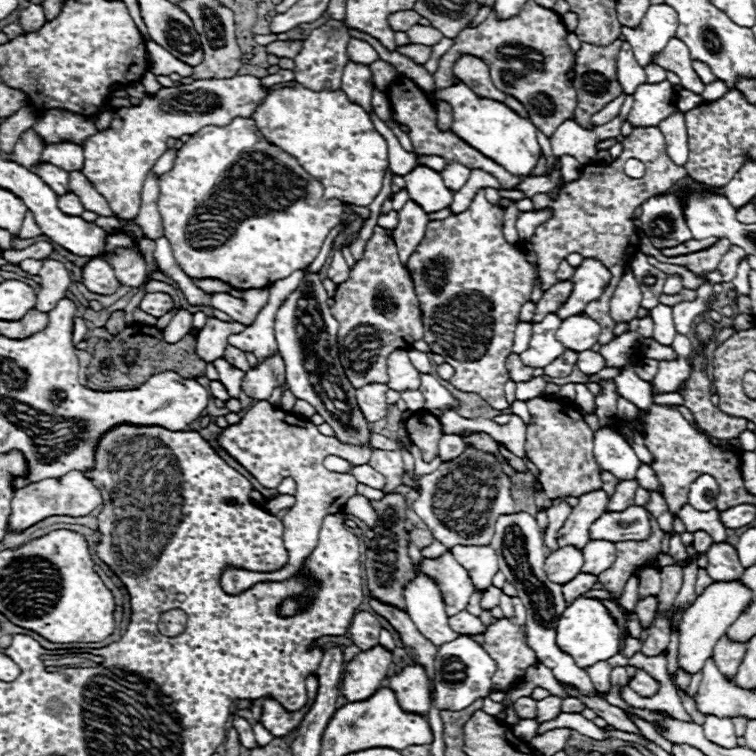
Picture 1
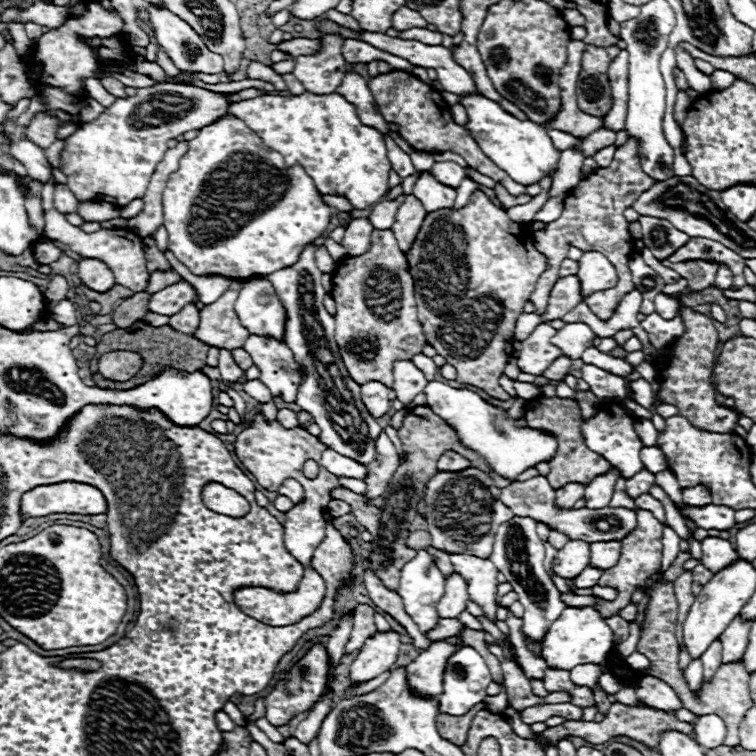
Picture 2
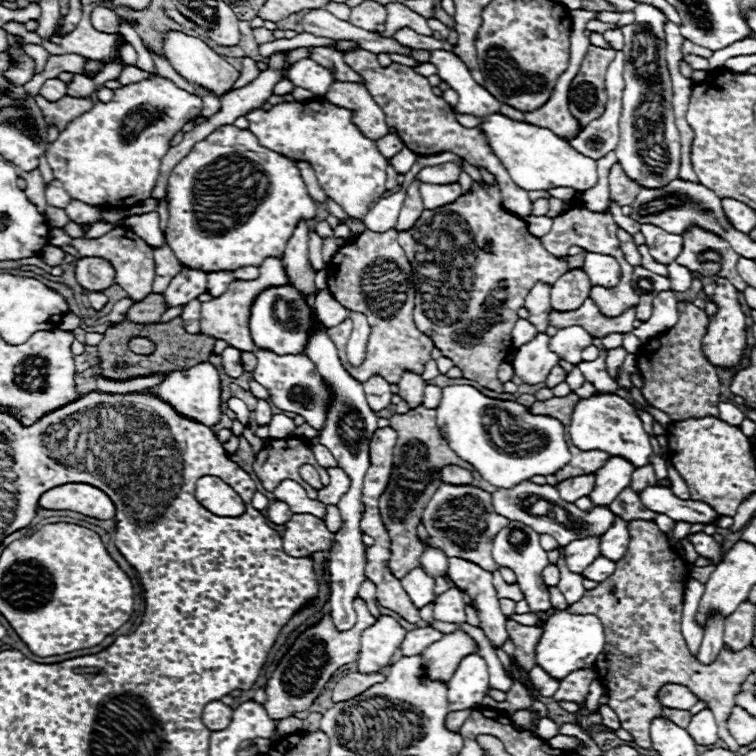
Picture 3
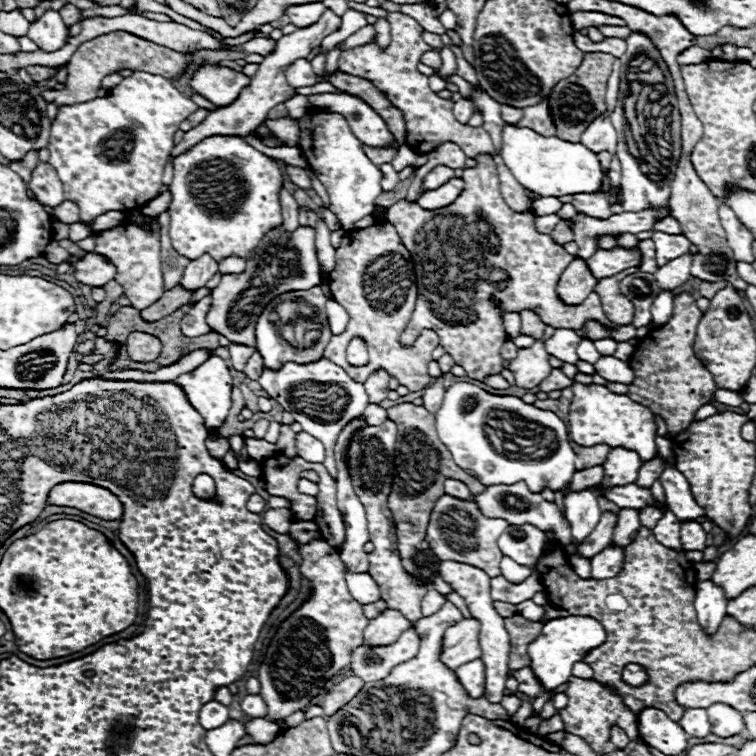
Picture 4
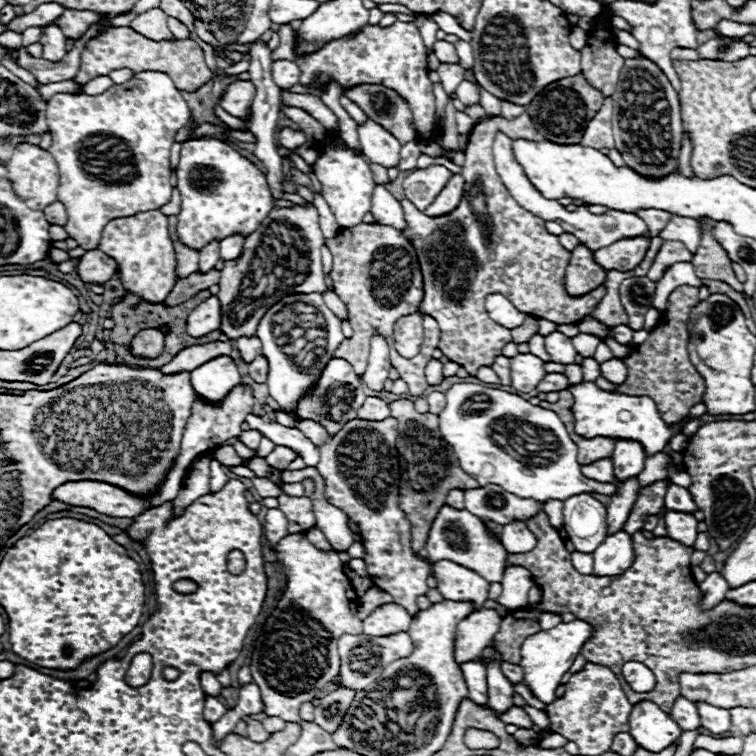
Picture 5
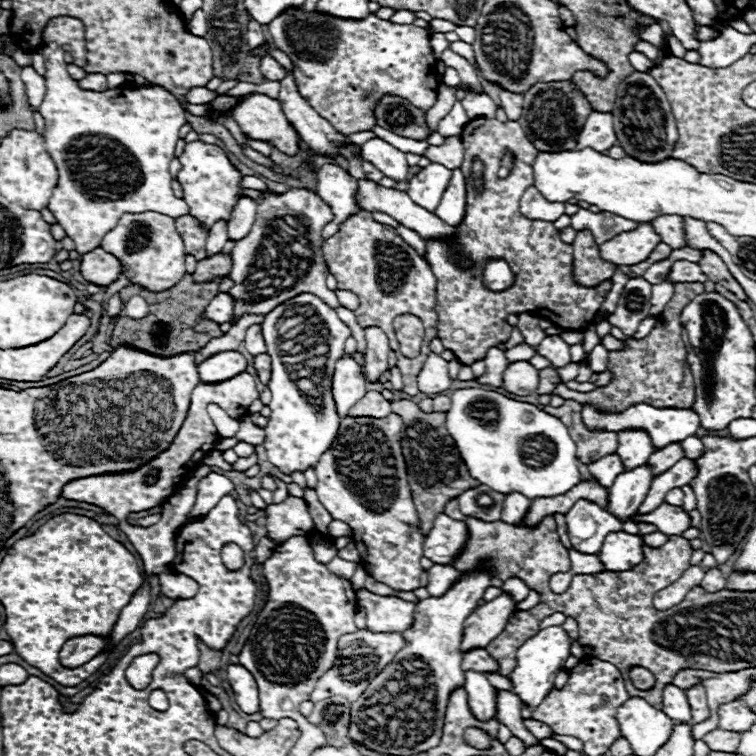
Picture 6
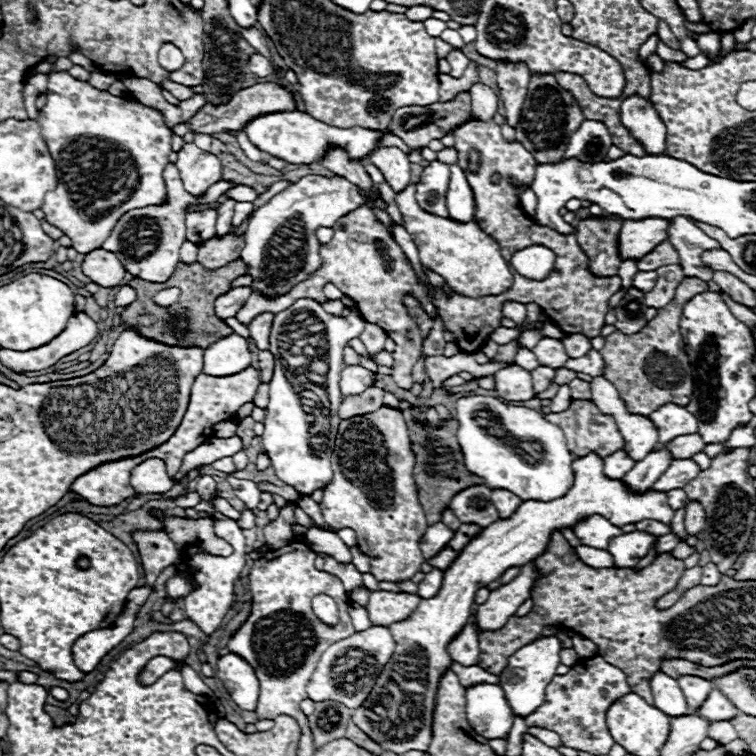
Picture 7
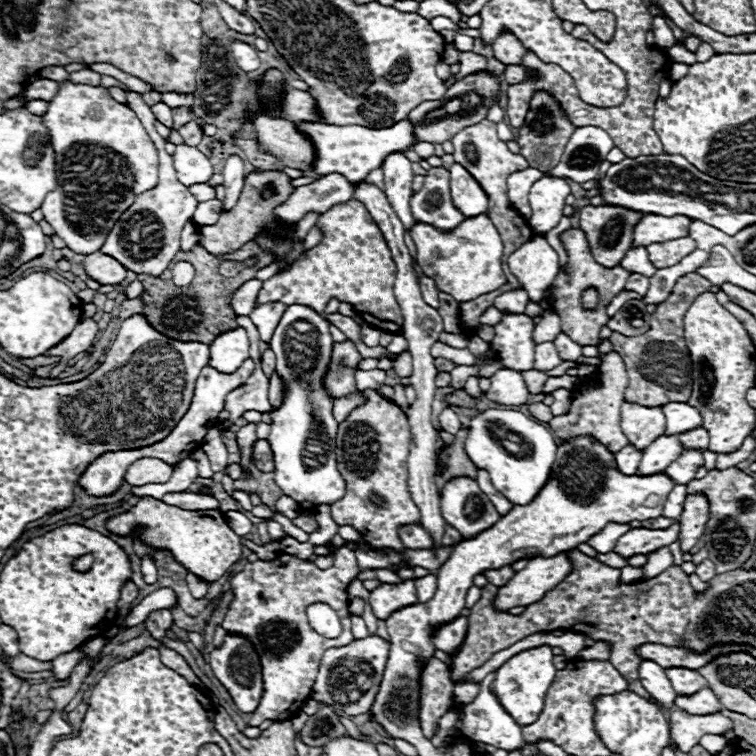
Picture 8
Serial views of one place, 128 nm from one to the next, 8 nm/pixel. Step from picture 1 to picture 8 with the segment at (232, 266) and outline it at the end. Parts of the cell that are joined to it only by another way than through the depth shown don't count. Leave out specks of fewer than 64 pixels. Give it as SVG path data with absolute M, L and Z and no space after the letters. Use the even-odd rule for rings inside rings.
M186 144L176 146L174 168L178 180L188 188L192 184L206 184L214 174L214 166L208 160L208 156L202 154L196 146L186 146Z

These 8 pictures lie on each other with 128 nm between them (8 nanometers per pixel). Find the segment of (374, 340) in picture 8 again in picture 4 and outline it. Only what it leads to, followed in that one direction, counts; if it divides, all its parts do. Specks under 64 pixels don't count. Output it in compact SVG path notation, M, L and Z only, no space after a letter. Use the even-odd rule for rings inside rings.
M376 370L368 376L368 380L364 382L364 388L366 388L368 400L372 404L380 404L382 400L388 398L388 390L390 390L388 380L390 380L390 376L384 370Z

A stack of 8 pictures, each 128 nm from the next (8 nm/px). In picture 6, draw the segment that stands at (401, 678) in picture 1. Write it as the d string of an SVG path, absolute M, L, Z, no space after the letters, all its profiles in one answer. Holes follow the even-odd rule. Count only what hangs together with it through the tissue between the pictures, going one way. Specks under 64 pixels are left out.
M500 594L498 598L478 606L464 622L464 638L460 650L466 652L488 646L504 630L512 612L514 602L508 594Z

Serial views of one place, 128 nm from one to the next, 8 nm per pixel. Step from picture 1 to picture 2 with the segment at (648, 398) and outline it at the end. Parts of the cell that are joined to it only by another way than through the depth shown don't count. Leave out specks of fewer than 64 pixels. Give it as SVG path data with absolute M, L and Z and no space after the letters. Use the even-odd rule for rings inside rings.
M636 418L636 422L638 422L638 424L634 424L634 430L636 430L636 434L640 436L642 444L652 446L652 444L656 442L656 436L658 436L652 420L648 420L648 418Z

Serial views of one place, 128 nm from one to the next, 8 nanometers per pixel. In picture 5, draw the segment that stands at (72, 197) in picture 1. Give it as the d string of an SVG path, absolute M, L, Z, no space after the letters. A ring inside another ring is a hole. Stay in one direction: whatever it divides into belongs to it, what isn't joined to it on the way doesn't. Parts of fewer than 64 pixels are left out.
M18 144L6 170L14 182L16 194L28 208L44 210L56 202L58 166L50 152L32 144Z

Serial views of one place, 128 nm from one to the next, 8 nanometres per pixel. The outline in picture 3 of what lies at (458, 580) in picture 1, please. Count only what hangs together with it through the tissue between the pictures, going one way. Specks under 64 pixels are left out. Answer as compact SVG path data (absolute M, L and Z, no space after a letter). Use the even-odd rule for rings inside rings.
M452 586L436 598L432 614L436 620L458 624L458 622L464 622L464 618L466 618L464 608L466 608L466 604L462 600L462 590L458 586Z

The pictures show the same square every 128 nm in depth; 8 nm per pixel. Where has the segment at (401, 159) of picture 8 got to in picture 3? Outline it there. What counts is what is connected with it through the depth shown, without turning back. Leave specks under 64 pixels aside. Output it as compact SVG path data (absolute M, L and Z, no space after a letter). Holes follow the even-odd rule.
M334 82L326 94L316 98L324 98L336 106L346 106L354 110L354 122L370 140L378 140L390 132L388 124L384 122L382 108L374 102L364 84Z

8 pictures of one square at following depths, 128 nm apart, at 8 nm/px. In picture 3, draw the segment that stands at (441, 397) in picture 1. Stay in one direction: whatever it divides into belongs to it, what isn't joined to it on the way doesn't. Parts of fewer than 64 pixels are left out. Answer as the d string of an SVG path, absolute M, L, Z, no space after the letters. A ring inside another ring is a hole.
M444 386L442 388L442 398L436 408L436 424L442 432L442 436L450 442L450 448L466 462L470 462L484 480L498 488L512 488L522 480L528 480L532 476L546 476L554 474L566 462L570 462L570 450L566 444L566 430L556 418L548 416L534 416L528 412L526 406L518 402L508 402L508 400L494 400L484 394L480 394L474 386ZM490 406L502 406L502 410L510 410L526 430L538 430L538 434L546 434L546 446L542 450L534 450L534 454L526 454L526 458L510 458L510 454L502 454L490 438L486 438L486 430L482 430L482 414Z

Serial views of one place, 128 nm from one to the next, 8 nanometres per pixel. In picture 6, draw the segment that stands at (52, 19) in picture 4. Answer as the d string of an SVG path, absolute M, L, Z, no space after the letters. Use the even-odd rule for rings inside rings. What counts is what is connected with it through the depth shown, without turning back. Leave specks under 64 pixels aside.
M46 44L42 54L46 60L48 94L38 112L46 120L46 152L58 166L58 184L48 208L66 230L66 236L76 242L76 252L86 254L98 248L104 234L126 212L152 210L172 218L188 214L188 204L172 194L172 176L168 172L178 130L186 124L180 100L158 84L84 92L68 76L60 44Z

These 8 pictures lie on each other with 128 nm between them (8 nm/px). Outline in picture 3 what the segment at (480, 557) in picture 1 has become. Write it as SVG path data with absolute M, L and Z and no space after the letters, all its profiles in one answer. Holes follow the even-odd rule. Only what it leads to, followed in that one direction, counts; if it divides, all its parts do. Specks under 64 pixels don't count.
M448 558L448 578L460 586L472 600L482 624L480 628L486 632L488 640L494 646L504 646L508 632L504 628L506 616L500 610L500 600L492 584L492 572L482 570L478 564L464 558Z

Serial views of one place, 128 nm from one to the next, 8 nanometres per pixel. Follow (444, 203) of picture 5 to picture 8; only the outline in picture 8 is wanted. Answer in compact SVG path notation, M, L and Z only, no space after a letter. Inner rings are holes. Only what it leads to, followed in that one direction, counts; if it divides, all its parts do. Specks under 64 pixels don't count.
M454 164L450 168L450 194L454 200L454 206L466 214L466 218L474 218L478 214L486 212L488 198L480 184L470 176L468 170L464 170L460 164Z

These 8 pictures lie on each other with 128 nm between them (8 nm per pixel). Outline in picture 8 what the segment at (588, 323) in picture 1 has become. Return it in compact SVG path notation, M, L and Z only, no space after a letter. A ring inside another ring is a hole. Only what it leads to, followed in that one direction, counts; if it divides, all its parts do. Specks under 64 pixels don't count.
M552 342L536 344L536 348L534 348L534 368L536 370L548 372L548 370L556 368L558 364L562 364L562 358L558 356L556 346Z

